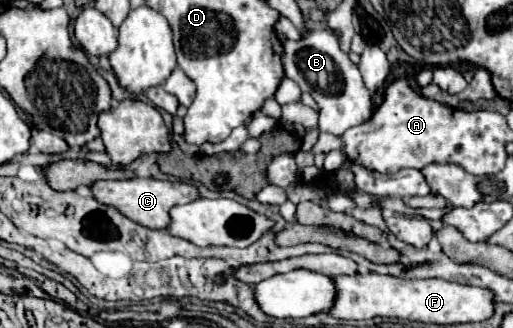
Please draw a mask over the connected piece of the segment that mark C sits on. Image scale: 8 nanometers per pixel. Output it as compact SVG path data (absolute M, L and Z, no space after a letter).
M127 179L127 181L97 181L93 183L93 193L99 203L117 207L123 215L133 219L135 223L141 223L149 229L167 229L171 221L171 207L191 203L199 199L199 189L185 181L159 181L159 179Z

